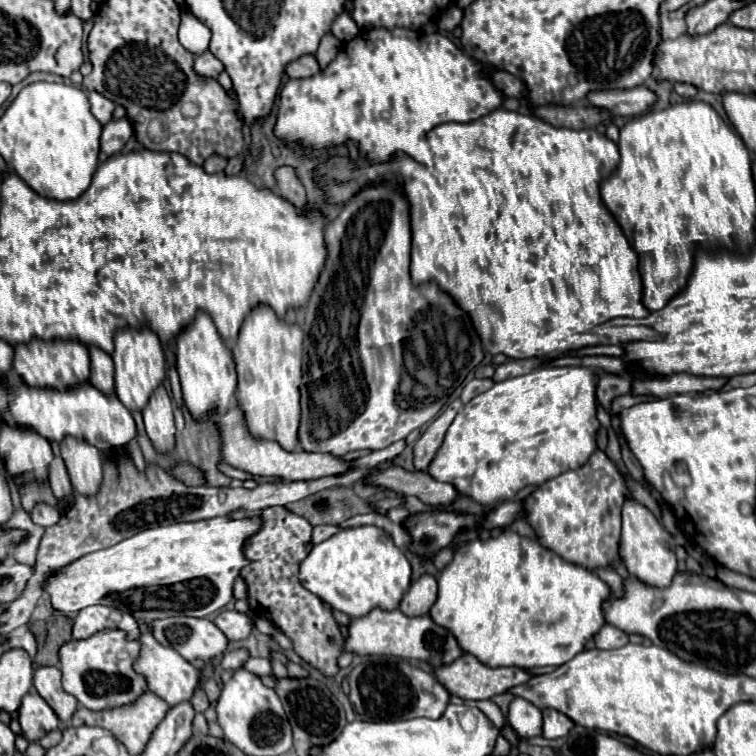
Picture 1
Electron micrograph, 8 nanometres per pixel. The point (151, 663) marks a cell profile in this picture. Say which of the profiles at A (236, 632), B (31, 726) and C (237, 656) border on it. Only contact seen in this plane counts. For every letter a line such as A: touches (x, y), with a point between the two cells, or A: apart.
A: apart
B: apart
C: apart

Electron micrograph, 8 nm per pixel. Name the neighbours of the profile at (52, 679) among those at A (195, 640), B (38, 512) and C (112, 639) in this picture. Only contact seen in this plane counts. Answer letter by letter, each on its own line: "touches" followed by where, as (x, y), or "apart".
A: apart
B: apart
C: touches (64, 688)

